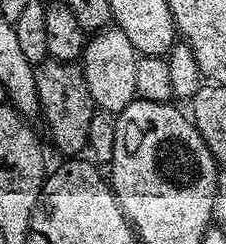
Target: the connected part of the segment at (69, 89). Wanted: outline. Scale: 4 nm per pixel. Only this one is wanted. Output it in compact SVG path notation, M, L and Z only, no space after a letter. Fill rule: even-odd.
M45 60L36 67L35 88L39 96L39 118L45 121L53 146L61 156L77 156L88 147L88 128L95 111L91 92L80 65L71 62ZM82 149L82 151L81 151Z

